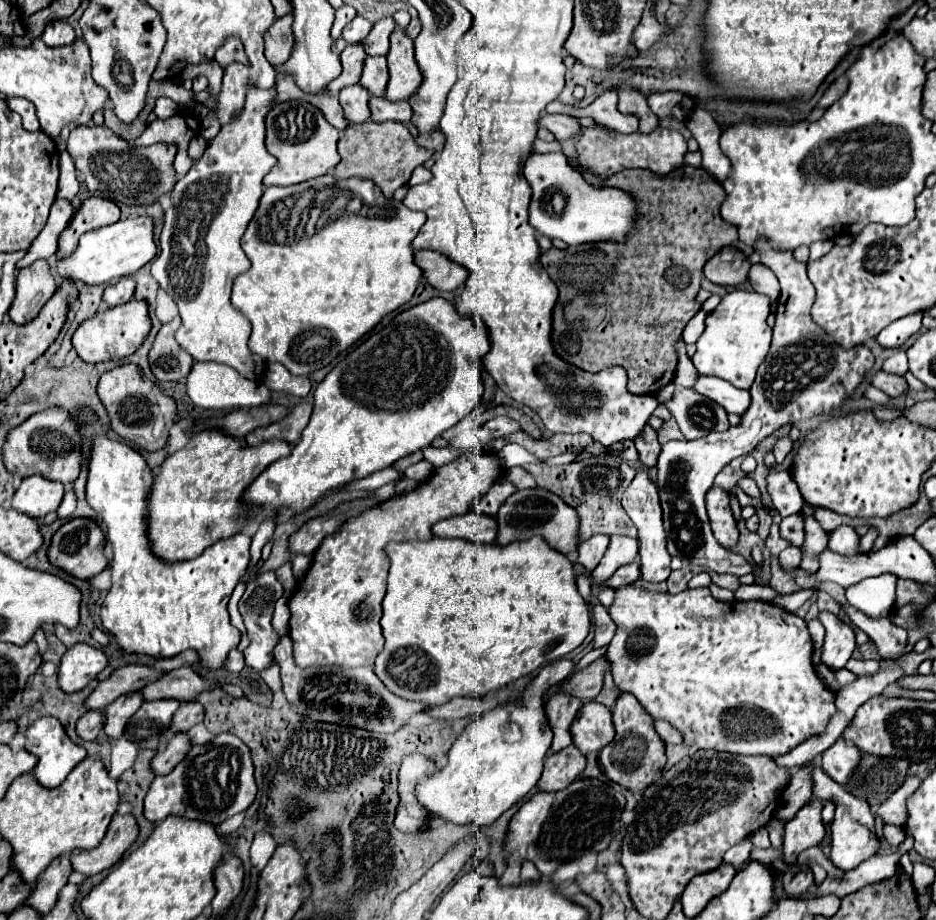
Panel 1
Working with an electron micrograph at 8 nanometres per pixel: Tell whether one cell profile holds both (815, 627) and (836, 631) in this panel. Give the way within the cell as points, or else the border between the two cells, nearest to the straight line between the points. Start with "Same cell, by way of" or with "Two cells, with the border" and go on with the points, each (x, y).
Two cells, with the border (818, 619), (823, 624), (823, 627), (825, 627), (826, 631), (825, 642), (823, 643), (823, 653), (821, 653), (821, 661)

